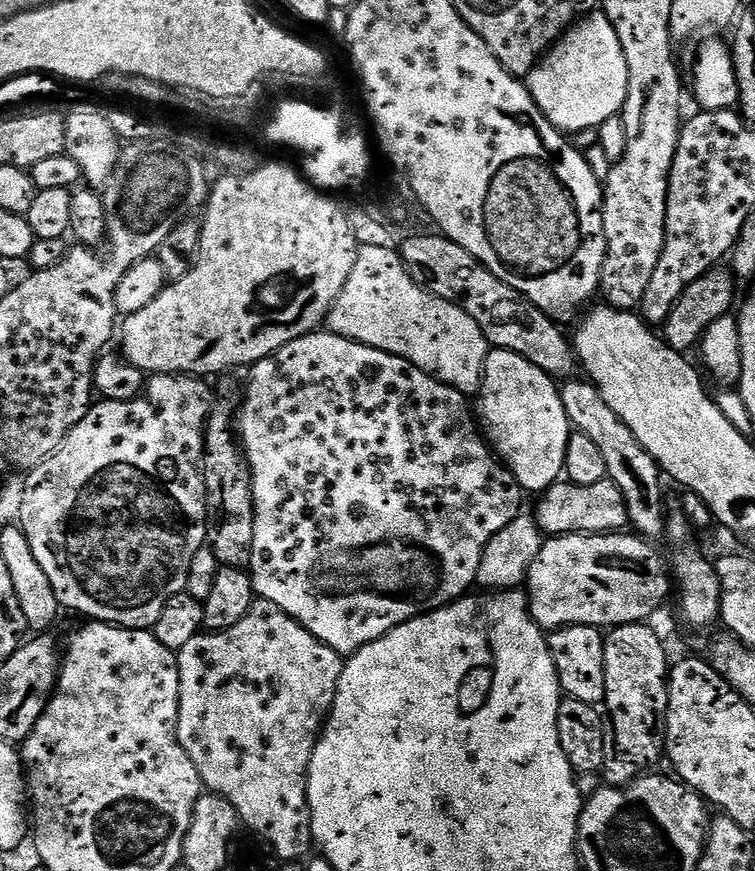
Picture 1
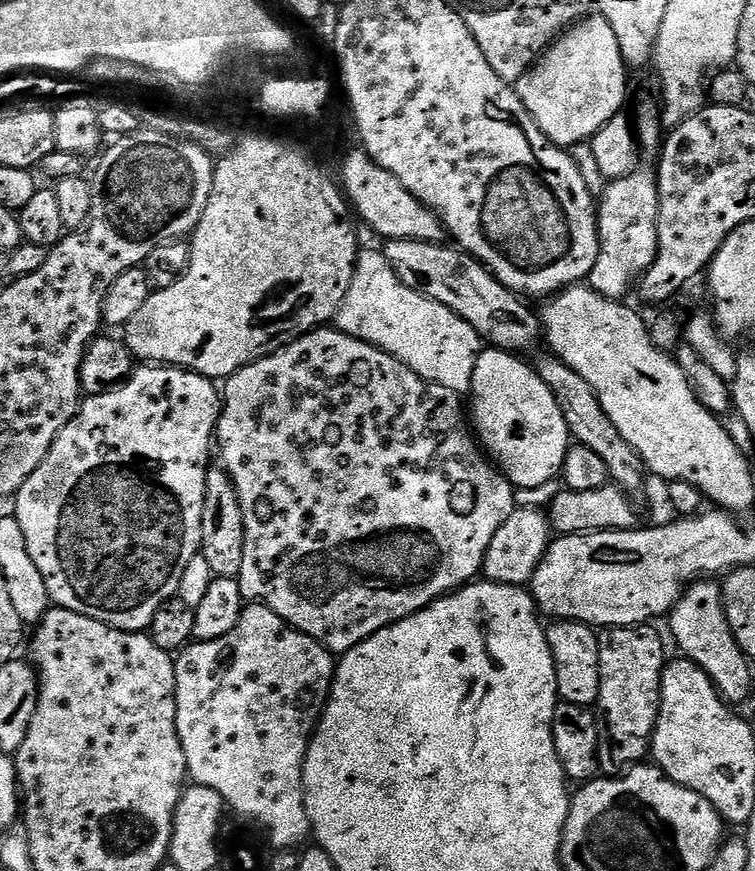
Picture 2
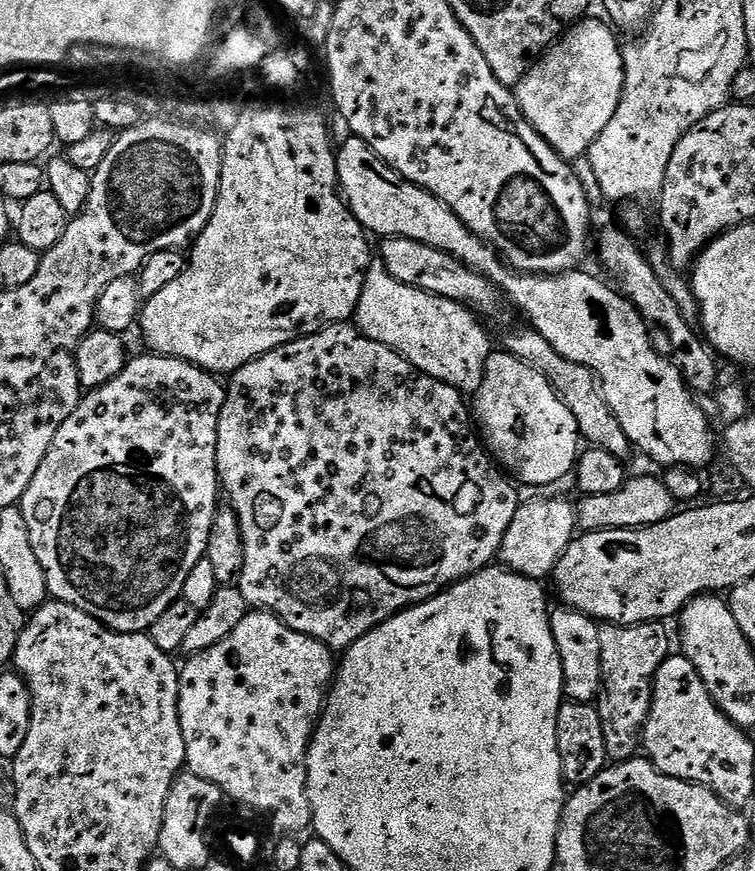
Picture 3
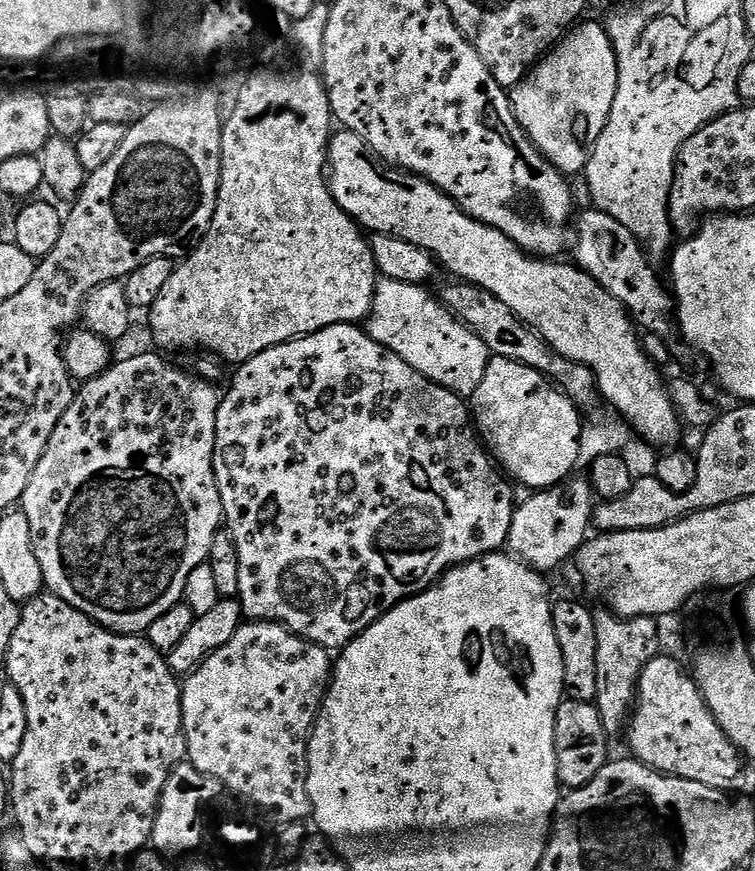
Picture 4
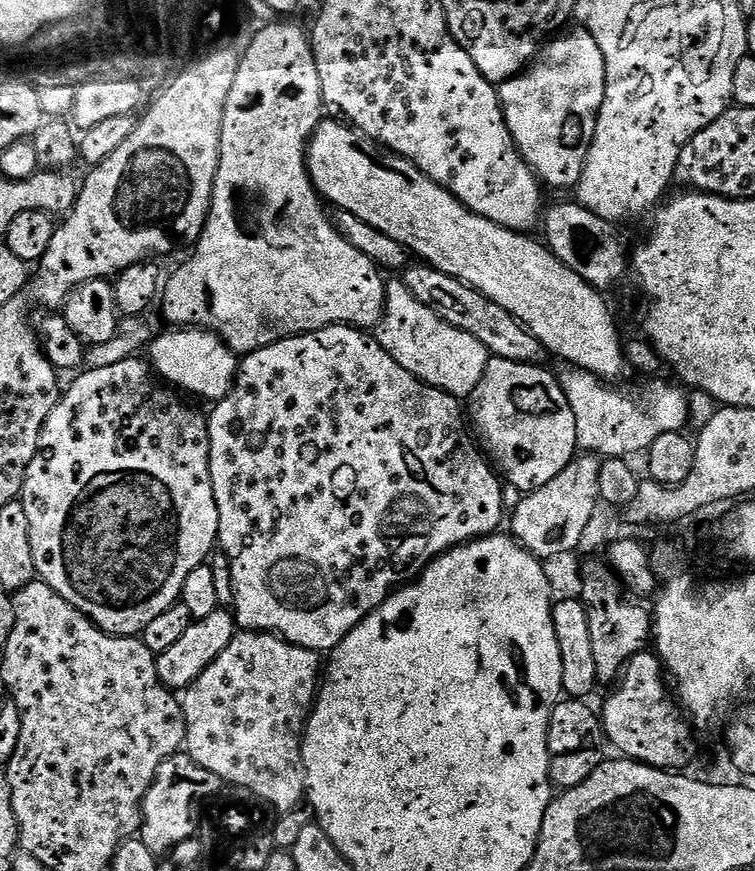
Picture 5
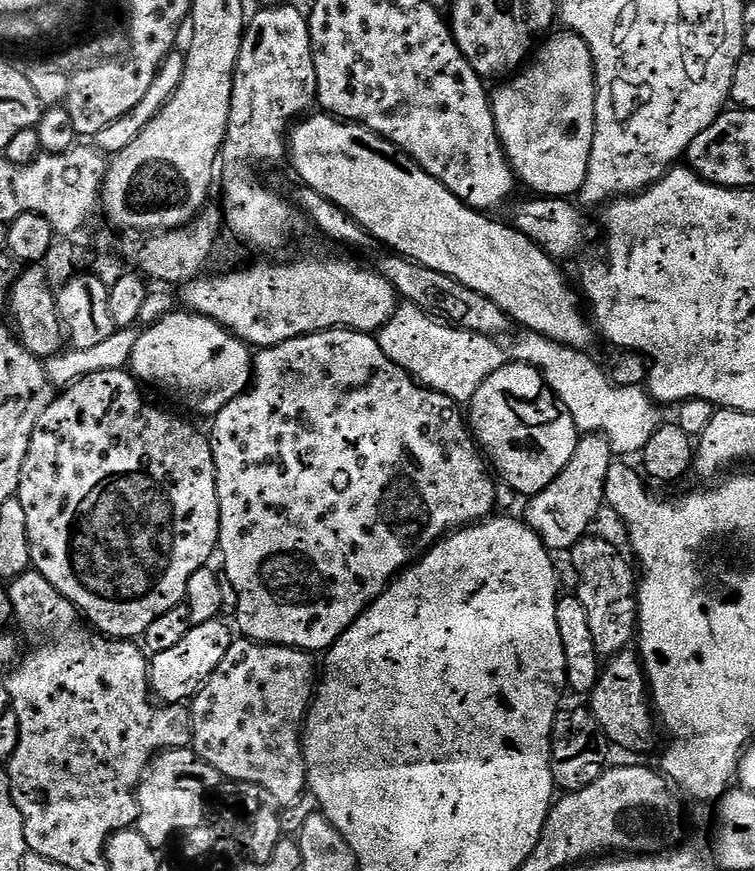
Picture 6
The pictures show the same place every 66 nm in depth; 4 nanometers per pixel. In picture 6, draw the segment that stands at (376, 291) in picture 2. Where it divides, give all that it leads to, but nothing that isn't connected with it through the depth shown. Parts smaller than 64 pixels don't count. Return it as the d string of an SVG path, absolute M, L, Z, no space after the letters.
M407 302L397 307L390 322L380 329L378 339L382 354L386 354L390 362L406 370L425 388L446 394L461 406L471 402L474 394L478 394L478 386L510 360L499 339L449 326Z

